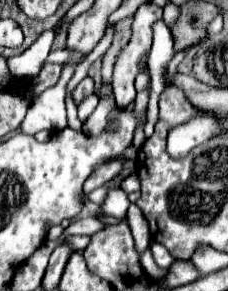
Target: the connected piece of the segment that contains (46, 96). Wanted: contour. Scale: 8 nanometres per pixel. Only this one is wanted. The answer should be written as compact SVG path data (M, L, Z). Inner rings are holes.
M65 67L65 75L61 77L59 87L51 87L37 95L37 101L29 105L29 111L21 123L21 133L35 135L41 129L57 131L67 127L67 115L65 115L65 85L73 75L73 67Z

